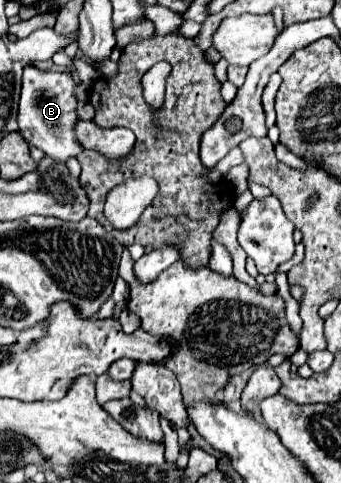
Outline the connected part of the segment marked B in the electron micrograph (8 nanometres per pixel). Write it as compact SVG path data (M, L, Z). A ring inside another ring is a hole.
M31 63L25 65L17 115L21 135L51 159L67 163L71 157L77 157L83 151L81 143L75 137L75 125L79 121L77 105L79 101L87 101L89 95L91 87L77 83L71 71L43 71Z

